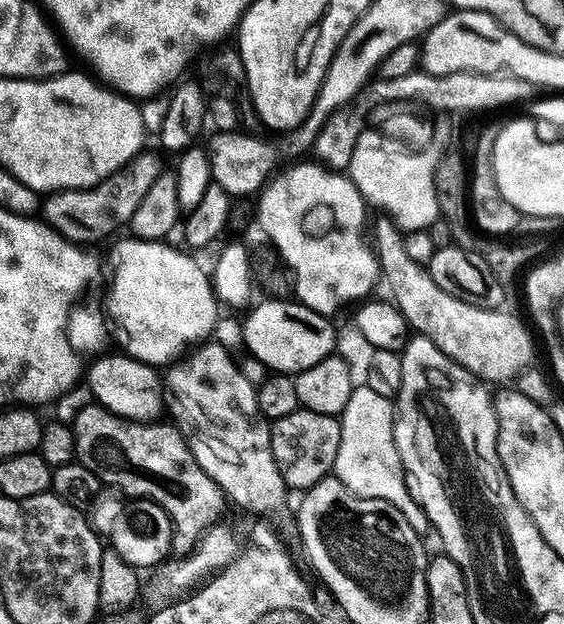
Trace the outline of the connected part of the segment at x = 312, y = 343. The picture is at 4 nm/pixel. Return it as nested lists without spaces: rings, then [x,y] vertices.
[[[267,299],[264,303],[259,304],[249,315],[249,319],[242,322],[243,327],[243,339],[242,346],[246,348],[250,354],[254,355],[258,358],[267,369],[270,369],[275,373],[298,373],[300,371],[304,371],[305,369],[309,369],[313,365],[317,365],[317,361],[321,361],[322,359],[327,359],[333,352],[336,350],[335,347],[335,331],[331,328],[332,320],[328,318],[326,315],[319,315],[313,309],[309,309],[304,303],[300,303],[298,301],[290,301],[291,303],[286,303],[283,299]]]

